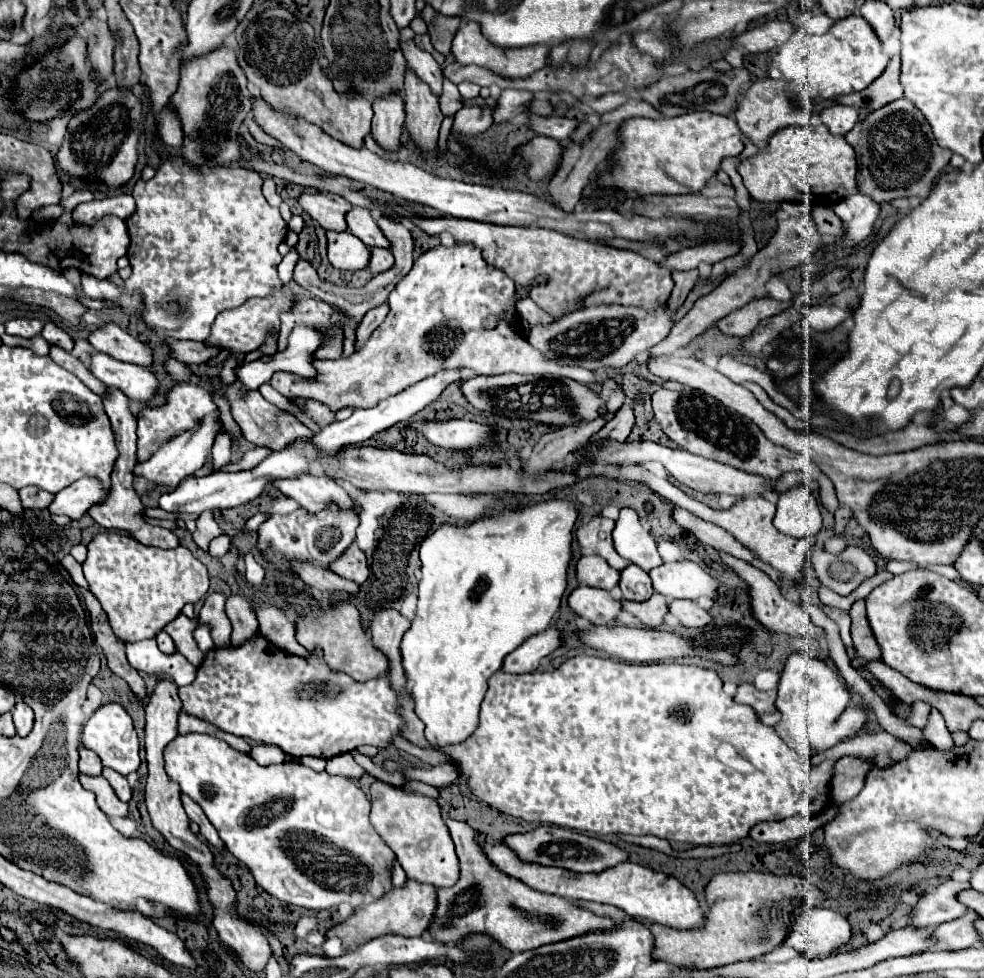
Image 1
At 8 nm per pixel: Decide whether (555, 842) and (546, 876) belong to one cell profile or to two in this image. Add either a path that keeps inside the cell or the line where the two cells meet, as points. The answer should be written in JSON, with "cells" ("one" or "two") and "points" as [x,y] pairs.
{"cells":"two","points":[[503,843],[506,847],[513,850],[523,862],[534,862],[548,867],[561,867],[568,871],[574,871],[574,873],[602,872],[605,869]]}

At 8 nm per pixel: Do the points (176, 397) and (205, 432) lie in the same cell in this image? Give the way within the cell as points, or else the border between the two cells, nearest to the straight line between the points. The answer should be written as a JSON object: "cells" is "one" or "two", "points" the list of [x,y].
{"cells":"two","points":[[164,445],[179,434],[194,429],[195,426],[199,425],[199,422],[203,421],[204,417],[211,414],[218,415]]}

